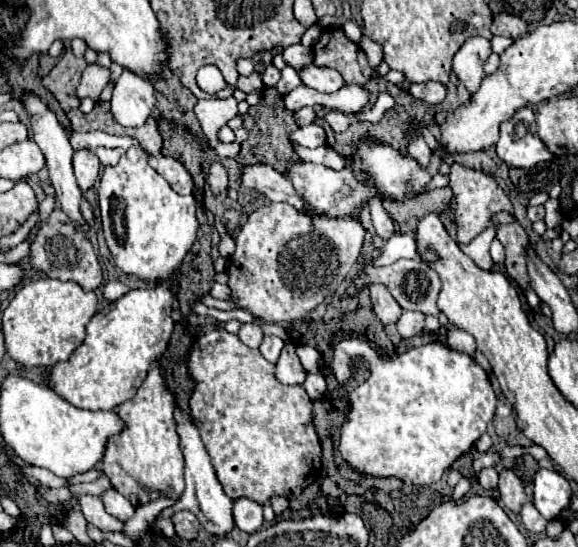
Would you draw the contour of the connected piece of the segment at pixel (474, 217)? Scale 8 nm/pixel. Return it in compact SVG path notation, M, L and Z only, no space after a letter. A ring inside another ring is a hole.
M455 163L451 167L449 187L453 189L453 195L455 195L455 201L457 201L457 207L455 207L455 221L459 225L457 243L471 243L483 229L487 229L491 225L491 213L497 213L497 211L509 211L509 213L513 213L511 201L503 193L503 189L495 183L493 177L487 177L481 171L465 169L465 167L461 167L461 165Z

